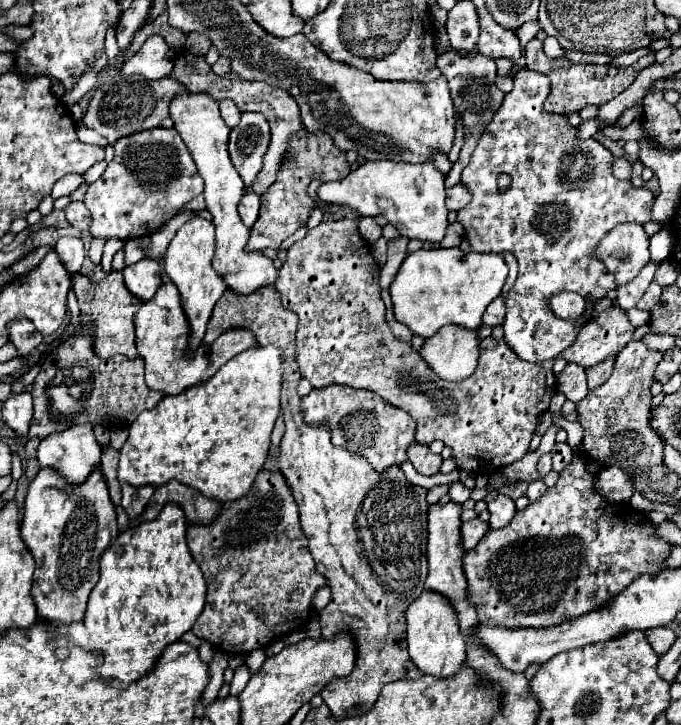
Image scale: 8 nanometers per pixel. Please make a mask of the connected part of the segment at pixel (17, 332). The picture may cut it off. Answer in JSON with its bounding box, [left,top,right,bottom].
[7,319,43,357]

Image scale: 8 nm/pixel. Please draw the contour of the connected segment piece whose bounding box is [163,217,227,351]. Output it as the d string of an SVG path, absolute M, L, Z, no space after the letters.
M193 217L177 231L177 235L173 237L173 241L167 247L167 255L163 257L165 273L177 285L179 295L181 295L181 305L183 305L183 311L189 321L191 351L195 351L201 345L211 311L227 289L227 285L223 285L223 279L211 267L213 255L215 255L215 227L213 227L213 223L207 219L201 219L201 217Z

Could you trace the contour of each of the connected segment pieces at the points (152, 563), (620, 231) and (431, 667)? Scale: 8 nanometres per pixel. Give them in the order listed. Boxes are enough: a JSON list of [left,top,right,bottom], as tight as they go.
[[83,505,207,683],[593,223,649,285],[405,591,465,677]]

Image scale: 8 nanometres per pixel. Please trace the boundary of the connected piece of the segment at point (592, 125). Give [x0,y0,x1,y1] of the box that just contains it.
[577,119,601,139]

